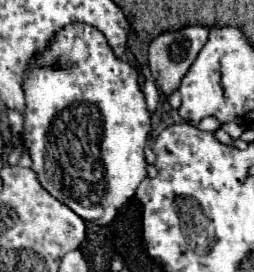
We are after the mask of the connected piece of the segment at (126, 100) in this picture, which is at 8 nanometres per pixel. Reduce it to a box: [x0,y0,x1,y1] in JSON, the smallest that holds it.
[24,24,150,224]

